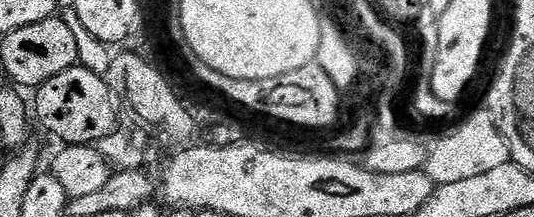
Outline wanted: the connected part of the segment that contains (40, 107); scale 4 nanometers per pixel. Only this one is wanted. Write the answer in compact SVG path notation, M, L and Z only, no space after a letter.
M75 67L69 69L68 71L60 71L60 75L52 75L52 79L48 79L48 83L44 83L43 85L38 86L36 92L33 94L32 97L32 113L33 116L36 118L37 124L38 121L40 124L43 125L44 128L47 129L48 132L51 133L54 137L59 137L62 140L61 144L63 146L67 145L93 145L95 143L101 143L106 136L110 133L115 132L119 128L118 125L118 109L120 113L120 105L114 102L114 93L110 90L110 85L108 82L105 81L104 78L101 77L98 73L93 73L90 69L82 69L83 67Z

